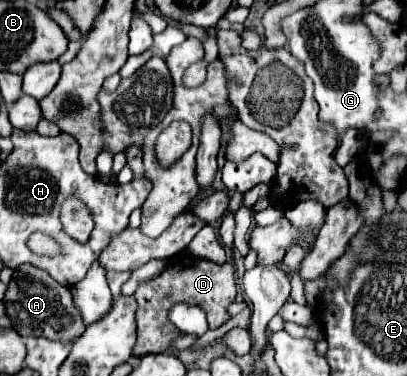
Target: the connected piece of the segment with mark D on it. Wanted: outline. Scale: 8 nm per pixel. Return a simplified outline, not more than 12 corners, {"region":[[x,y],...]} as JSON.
{"region":[[179,255],[135,291],[133,355],[169,351],[184,334],[167,319],[183,301],[227,321],[231,263]]}

